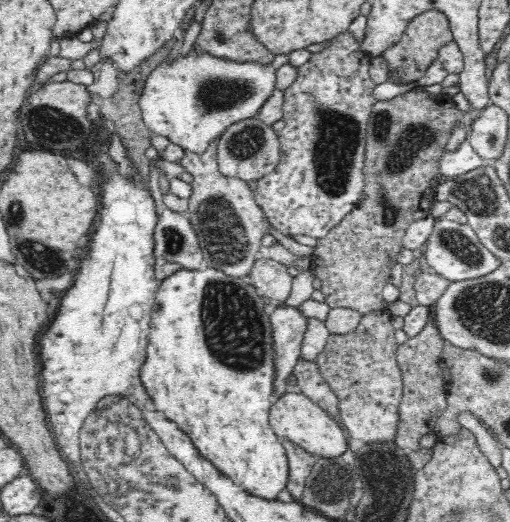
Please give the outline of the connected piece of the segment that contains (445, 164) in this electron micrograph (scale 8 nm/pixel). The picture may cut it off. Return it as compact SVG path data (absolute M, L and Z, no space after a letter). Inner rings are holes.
M467 138L456 151L445 151L444 157L440 159L440 173L446 174L450 179L483 166L484 159L474 151Z

